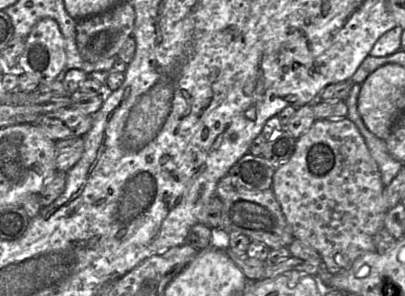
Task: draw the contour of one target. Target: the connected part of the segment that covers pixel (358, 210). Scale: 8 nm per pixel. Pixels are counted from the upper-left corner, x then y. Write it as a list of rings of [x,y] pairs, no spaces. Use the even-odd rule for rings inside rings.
[[[347,117],[340,120],[317,120],[296,140],[291,158],[273,176],[272,189],[292,229],[294,239],[319,253],[324,271],[335,275],[349,269],[362,255],[375,251],[374,237],[385,227],[387,212],[384,186],[377,163],[370,154],[356,125]]]

